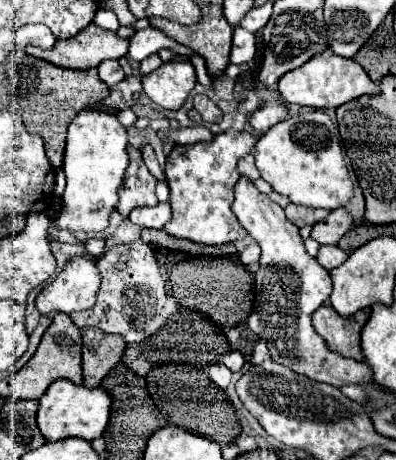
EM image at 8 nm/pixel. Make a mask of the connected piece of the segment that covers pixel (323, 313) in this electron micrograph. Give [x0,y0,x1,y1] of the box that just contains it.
[312,306,370,360]

